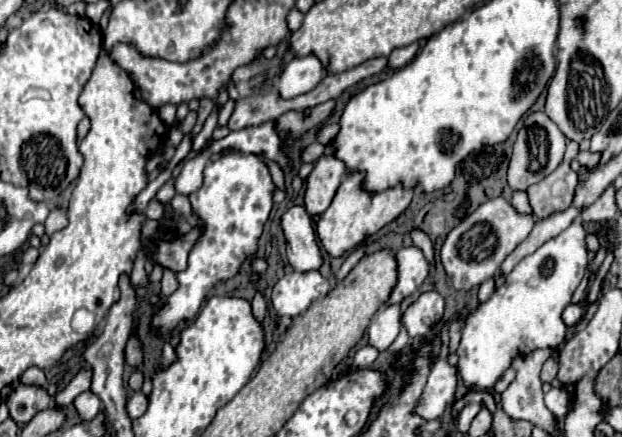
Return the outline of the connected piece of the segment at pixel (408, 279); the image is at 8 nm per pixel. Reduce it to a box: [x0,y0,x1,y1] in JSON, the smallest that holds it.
[389,246,429,304]

